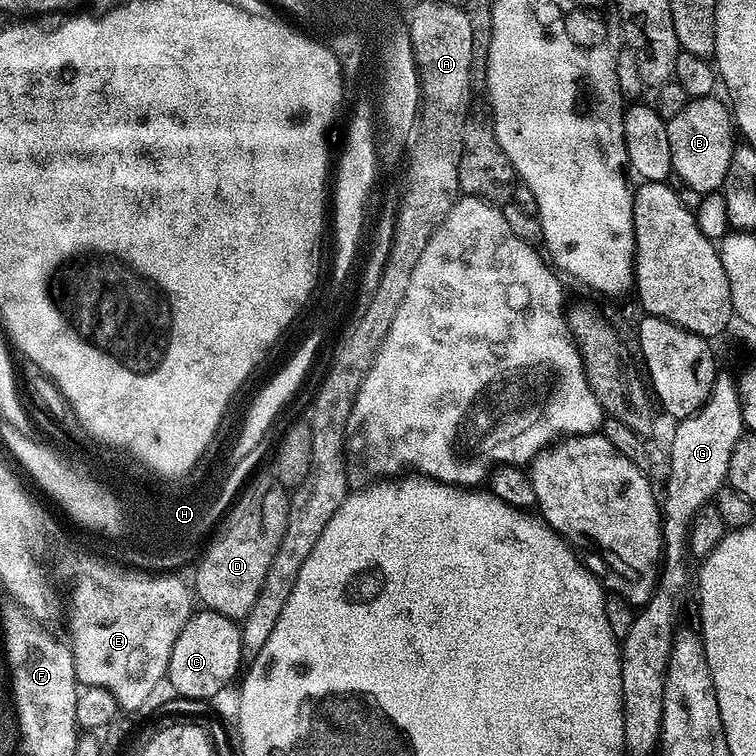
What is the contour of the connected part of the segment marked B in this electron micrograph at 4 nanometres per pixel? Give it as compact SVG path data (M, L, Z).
M715 95L689 99L682 114L667 121L675 179L680 179L697 194L719 193L723 189L732 163L732 153L738 145L738 129L732 109L723 99L716 99Z

